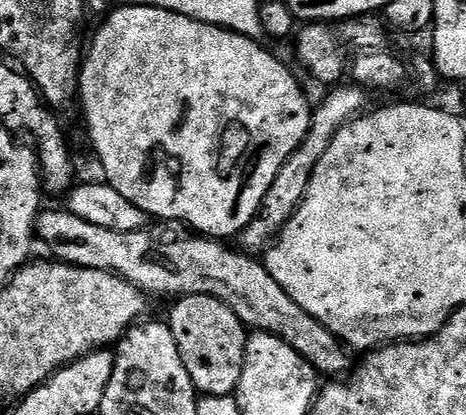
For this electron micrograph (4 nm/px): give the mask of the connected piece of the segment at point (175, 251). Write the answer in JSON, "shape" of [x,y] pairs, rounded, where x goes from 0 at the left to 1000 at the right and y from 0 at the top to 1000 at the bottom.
{"shape":[[[144,506],[90,508],[79,525],[75,569],[116,607],[112,614],[129,634],[242,655],[322,716],[461,718],[487,735],[528,793],[577,800],[616,824],[616,834],[639,848],[691,908],[732,911],[751,894],[751,851],[742,831],[710,805],[702,786],[667,766],[667,757],[659,757],[659,747],[650,747],[650,737],[642,737],[642,728],[633,728],[633,718],[624,718],[624,708],[616,708],[616,699],[582,670],[558,624],[517,602],[498,607],[474,590],[481,586],[472,576],[416,564],[403,547],[365,545],[354,535],[337,535],[290,559],[227,554],[223,545],[202,545],[195,535],[161,525]]]}

